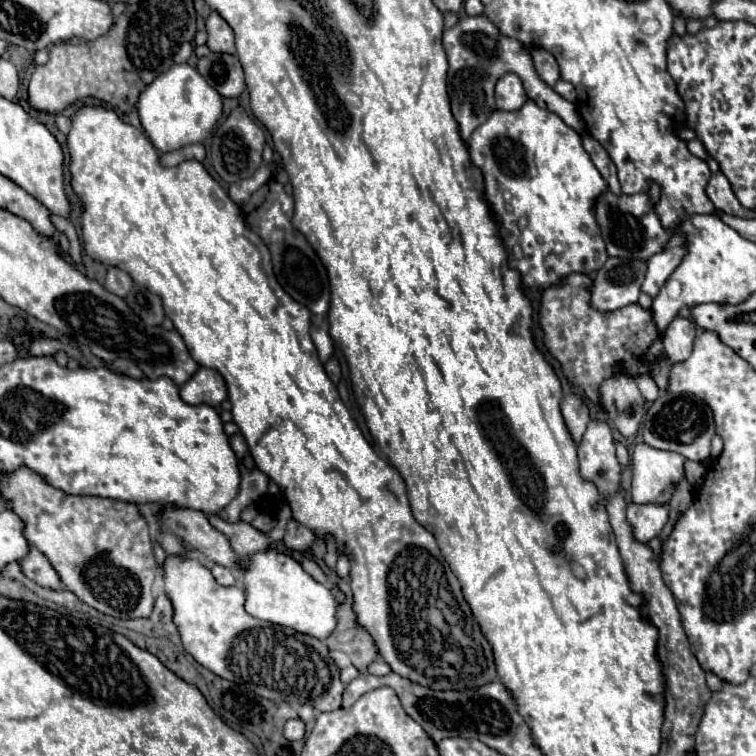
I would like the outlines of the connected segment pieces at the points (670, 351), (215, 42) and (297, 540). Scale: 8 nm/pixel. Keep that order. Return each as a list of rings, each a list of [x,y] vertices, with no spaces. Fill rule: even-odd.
[[[675,317],[663,335],[663,347],[671,363],[685,361],[691,355],[695,339],[695,325],[691,319]]]
[[[211,13],[205,21],[205,29],[207,29],[207,47],[215,53],[235,53],[235,45],[233,45],[233,31],[229,27],[229,23],[219,15],[219,13]]]
[[[289,519],[287,523],[287,533],[283,537],[283,543],[289,551],[299,551],[299,553],[309,553],[311,555],[311,549],[309,545],[315,541],[315,533],[307,527],[303,527],[301,523],[297,523],[295,519]]]

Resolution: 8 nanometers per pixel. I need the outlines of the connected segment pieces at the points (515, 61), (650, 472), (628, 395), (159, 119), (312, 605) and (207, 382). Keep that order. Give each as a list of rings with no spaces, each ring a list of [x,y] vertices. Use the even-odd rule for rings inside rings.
[[[475,15],[475,17],[461,17],[451,29],[443,31],[443,49],[449,59],[449,73],[447,73],[447,85],[449,85],[449,99],[453,115],[459,123],[461,137],[469,139],[469,135],[489,119],[489,115],[495,111],[495,83],[501,79],[501,75],[519,71],[519,77],[525,85],[525,91],[529,97],[539,105],[553,113],[557,113],[569,127],[573,127],[577,133],[585,129],[585,123],[581,119],[581,113],[575,103],[563,99],[557,95],[547,83],[543,83],[533,67],[531,53],[525,49],[525,45],[517,39],[509,39],[507,35],[501,35],[501,31],[491,23],[487,15]]]
[[[637,443],[633,451],[633,489],[631,499],[633,503],[667,503],[671,501],[671,495],[675,491],[675,485],[685,475],[685,457],[677,455],[673,451],[657,451],[655,447],[649,447],[647,443]]]
[[[615,375],[605,379],[599,387],[599,403],[623,437],[637,433],[645,415],[645,401],[631,375]]]
[[[179,63],[173,65],[169,71],[157,75],[157,79],[153,79],[153,83],[149,83],[145,91],[141,91],[137,111],[141,125],[155,149],[161,153],[169,153],[183,145],[203,143],[217,125],[223,113],[223,103],[221,95],[213,91],[209,83],[205,83],[205,79],[197,73],[195,67]]]
[[[269,549],[265,553],[251,555],[243,565],[247,567],[243,571],[243,585],[247,591],[247,613],[275,625],[291,627],[299,633],[313,635],[317,639],[327,639],[335,631],[337,601],[331,589],[307,575],[291,555],[281,553],[277,549]]]
[[[199,367],[197,375],[193,375],[193,379],[183,383],[179,391],[181,391],[181,399],[189,405],[205,403],[217,407],[227,397],[225,379],[215,369],[207,369],[207,367]]]

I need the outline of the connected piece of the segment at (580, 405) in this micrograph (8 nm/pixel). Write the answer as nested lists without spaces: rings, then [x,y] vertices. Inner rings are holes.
[[[569,393],[563,397],[561,401],[561,413],[563,413],[563,419],[575,439],[575,443],[581,441],[583,433],[585,433],[585,427],[589,423],[589,407],[585,405],[585,401],[575,395],[575,393]]]

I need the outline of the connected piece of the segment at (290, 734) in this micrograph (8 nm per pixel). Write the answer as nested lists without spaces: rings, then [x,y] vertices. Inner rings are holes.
[[[289,719],[283,727],[283,735],[289,741],[299,741],[305,737],[305,723],[301,719]]]

